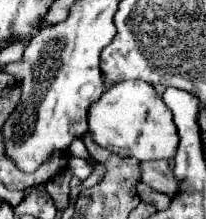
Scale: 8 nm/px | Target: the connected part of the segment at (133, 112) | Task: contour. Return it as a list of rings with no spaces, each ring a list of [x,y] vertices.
[[[125,80],[125,82],[119,82],[115,86],[107,88],[103,92],[103,96],[99,98],[99,102],[91,104],[91,110],[87,114],[87,122],[89,122],[91,138],[101,148],[107,148],[113,154],[135,156],[137,160],[163,160],[163,158],[171,160],[171,158],[175,158],[177,128],[175,128],[175,122],[173,122],[173,114],[165,106],[161,96],[155,92],[155,88],[147,82],[143,82],[143,80]]]

